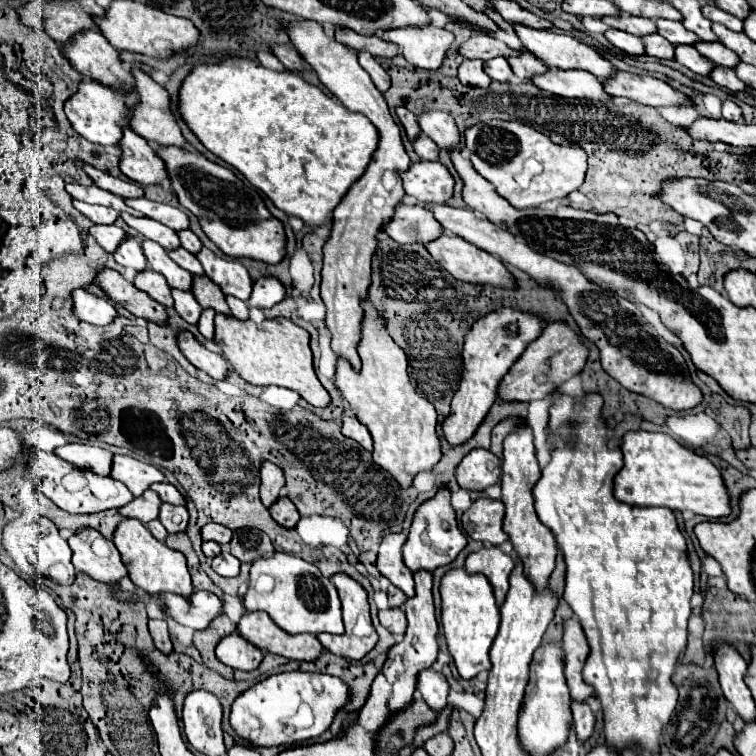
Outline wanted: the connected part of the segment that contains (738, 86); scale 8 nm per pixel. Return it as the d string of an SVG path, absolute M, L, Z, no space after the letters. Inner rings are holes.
M715 67L715 71L711 73L711 79L719 85L729 89L731 93L739 93L739 91L749 91L749 85L743 83L733 69L725 69L725 67Z

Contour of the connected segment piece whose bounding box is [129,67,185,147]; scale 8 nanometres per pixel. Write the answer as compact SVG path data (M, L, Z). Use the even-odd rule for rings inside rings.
M133 67L131 73L135 79L139 103L133 107L129 115L129 127L151 143L179 147L185 145L185 137L181 135L181 129L169 109L167 91L139 67Z

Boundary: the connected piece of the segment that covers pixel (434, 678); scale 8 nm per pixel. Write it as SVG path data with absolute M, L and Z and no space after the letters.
M421 671L419 675L419 693L427 701L433 711L441 711L447 705L449 697L449 683L443 673L439 671Z

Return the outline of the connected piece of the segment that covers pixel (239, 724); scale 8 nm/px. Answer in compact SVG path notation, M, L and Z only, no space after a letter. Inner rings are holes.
M287 671L271 675L255 683L231 707L231 727L235 733L255 747L293 745L319 737L329 729L335 715L347 705L351 697L349 685L333 675Z

